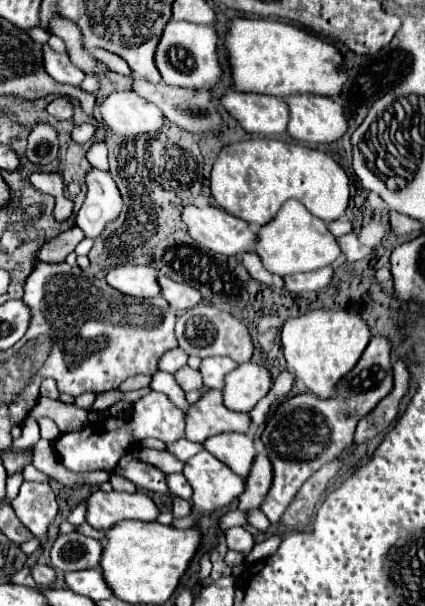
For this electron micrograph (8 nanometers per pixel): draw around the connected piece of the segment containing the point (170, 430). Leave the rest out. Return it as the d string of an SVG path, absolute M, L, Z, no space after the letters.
M148 392L146 396L142 396L140 400L136 400L132 404L132 414L128 418L130 418L130 422L124 420L124 418L106 418L106 420L94 422L92 426L88 426L84 430L62 434L58 440L54 440L54 450L58 452L60 462L70 472L94 472L94 470L108 470L108 472L112 472L118 466L118 460L124 454L128 454L128 446L132 448L134 442L140 442L144 438L160 438L162 442L170 444L170 442L176 442L178 438L184 436L184 414L164 394L160 394L160 392Z

